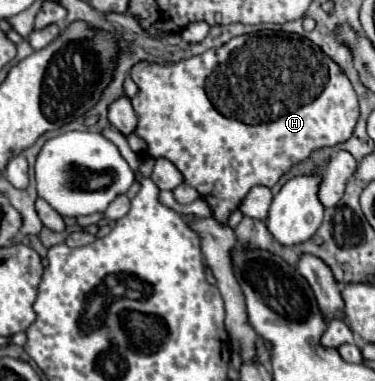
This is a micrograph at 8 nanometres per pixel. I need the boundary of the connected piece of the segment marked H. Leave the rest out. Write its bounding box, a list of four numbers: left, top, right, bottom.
[131,31,359,225]

